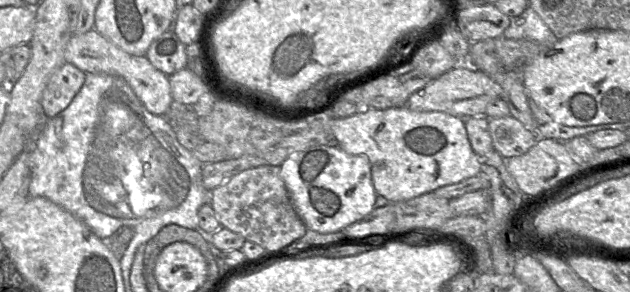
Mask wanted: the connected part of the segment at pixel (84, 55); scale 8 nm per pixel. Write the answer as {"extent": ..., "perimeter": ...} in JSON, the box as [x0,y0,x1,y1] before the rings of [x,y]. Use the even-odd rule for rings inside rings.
{"extent":[65,29,173,115],"perimeter":[[[95,29],[71,36],[65,49],[65,62],[86,73],[106,73],[123,78],[144,107],[155,115],[164,115],[173,102],[167,74],[154,67],[145,55],[136,56],[126,52]]]}

